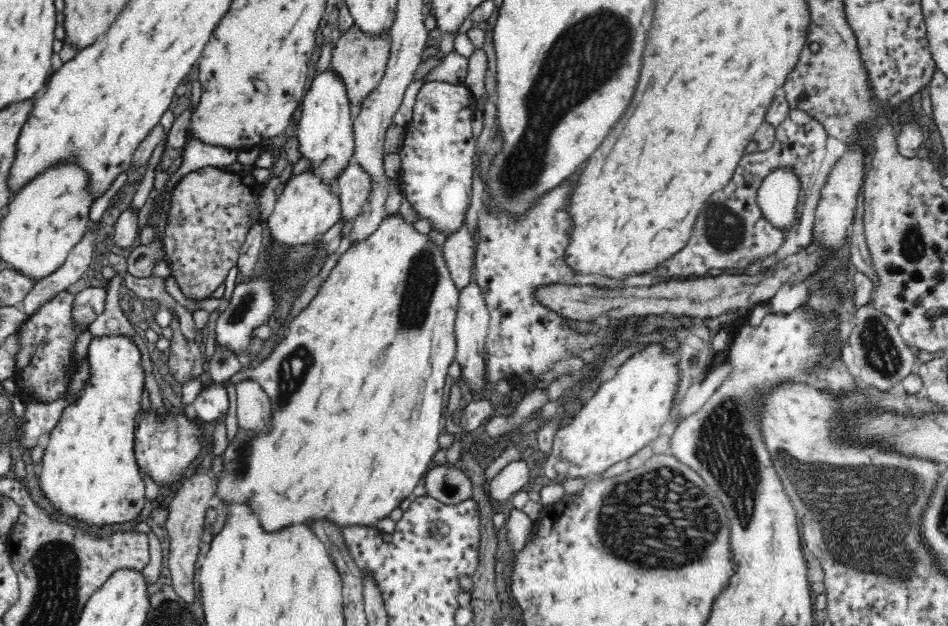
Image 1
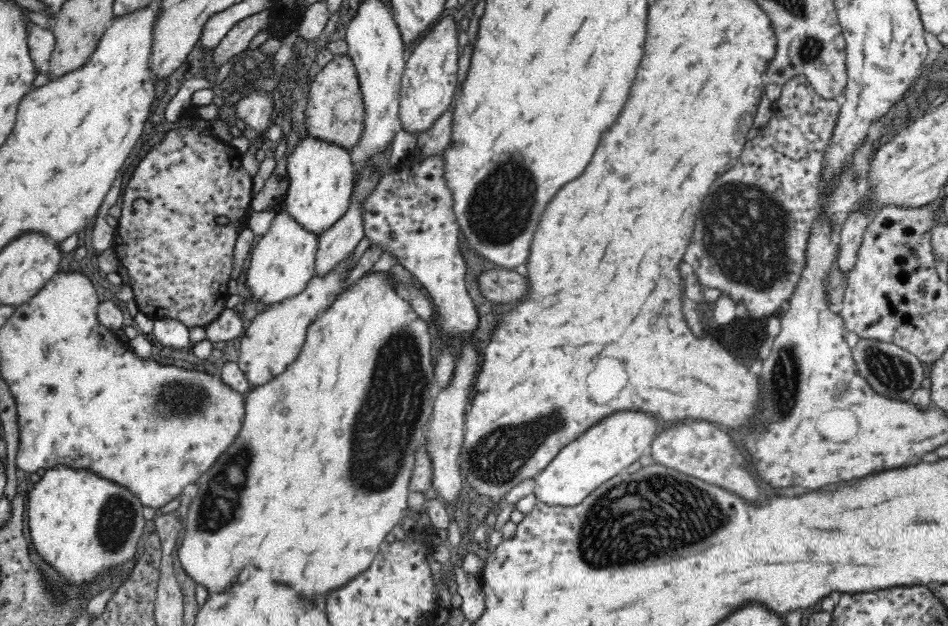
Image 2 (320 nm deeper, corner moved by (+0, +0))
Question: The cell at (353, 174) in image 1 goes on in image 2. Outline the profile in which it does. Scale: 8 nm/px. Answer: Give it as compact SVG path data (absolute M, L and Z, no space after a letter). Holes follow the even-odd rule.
M391 146L375 158L375 164L377 164L377 170L379 170L377 172L377 177L374 177L370 182L362 182L360 186L354 186L351 205L346 211L346 214L344 214L336 224L333 224L326 232L321 234L318 240L317 254L315 256L315 276L323 277L330 271L333 271L339 262L352 256L359 242L365 238L364 227L362 227L362 213L360 213L360 209L358 209L358 200L360 200L360 198L366 198L366 196L374 190L374 186L378 184L378 180L380 180L382 175L392 172L391 168L388 166L390 150L392 150Z

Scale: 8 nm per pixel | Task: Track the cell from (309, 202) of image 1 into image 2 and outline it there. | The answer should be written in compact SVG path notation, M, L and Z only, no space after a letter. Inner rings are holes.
M282 210L276 213L270 230L268 230L258 244L256 244L254 250L252 250L252 260L250 260L250 266L248 266L245 274L245 283L248 292L250 292L249 296L260 302L260 304L263 304L266 309L285 301L287 298L304 292L311 278L315 277L315 256L317 254L318 240L318 235L302 229L287 212Z

